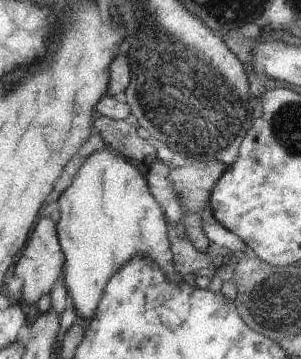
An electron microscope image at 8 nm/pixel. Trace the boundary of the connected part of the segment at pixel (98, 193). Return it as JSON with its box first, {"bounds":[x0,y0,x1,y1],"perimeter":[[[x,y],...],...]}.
{"bounds":[56,146,185,324],"perimeter":[[[104,146],[85,158],[72,173],[70,185],[56,201],[60,211],[56,233],[64,255],[61,275],[68,300],[81,324],[94,315],[106,281],[132,257],[150,257],[164,273],[166,281],[180,283],[185,280],[176,275],[172,265],[169,244],[172,232],[164,212],[148,193],[149,183],[136,169],[136,164],[122,153],[116,153],[112,147]]]}

